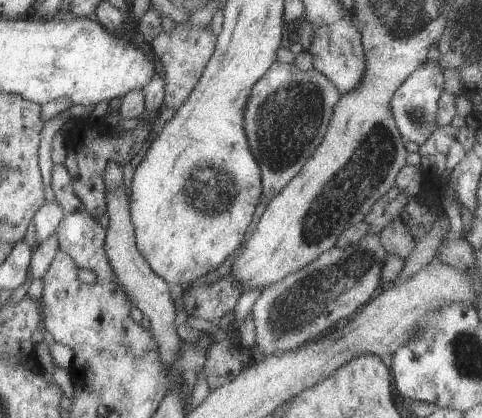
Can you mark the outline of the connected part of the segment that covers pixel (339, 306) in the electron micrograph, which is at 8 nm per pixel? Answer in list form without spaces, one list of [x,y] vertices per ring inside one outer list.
[[[368,232],[362,240],[346,245],[346,248],[340,243],[336,244],[308,266],[287,274],[282,280],[264,288],[250,311],[256,327],[255,340],[258,349],[266,356],[288,352],[296,350],[303,344],[320,339],[330,332],[339,320],[358,311],[360,306],[364,306],[374,296],[374,292],[380,286],[381,270],[386,256],[387,252],[380,242],[379,234]]]

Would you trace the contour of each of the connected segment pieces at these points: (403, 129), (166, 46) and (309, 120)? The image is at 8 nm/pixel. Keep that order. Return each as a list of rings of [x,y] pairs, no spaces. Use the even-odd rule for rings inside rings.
[[[424,63],[418,70],[415,70],[400,84],[400,88],[396,89],[392,100],[390,100],[390,108],[395,120],[396,126],[400,131],[401,137],[405,143],[414,143],[422,146],[428,138],[432,136],[432,132],[436,128],[440,128],[438,124],[438,100],[444,91],[444,73],[441,68],[435,64]]]
[[[175,24],[170,32],[162,31],[152,40],[150,51],[159,63],[165,78],[164,107],[178,110],[179,106],[188,98],[188,95],[198,84],[198,80],[208,64],[213,53],[214,43],[217,36],[211,28],[198,30],[188,24]]]
[[[278,61],[254,84],[244,108],[244,128],[260,168],[266,204],[288,186],[314,154],[326,134],[340,96],[334,82],[322,72],[314,68],[302,71],[296,65],[288,66]]]

